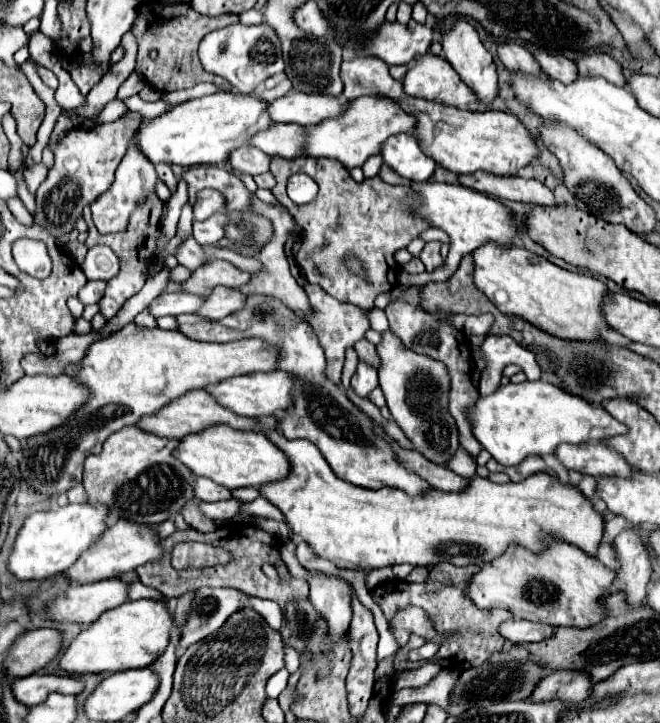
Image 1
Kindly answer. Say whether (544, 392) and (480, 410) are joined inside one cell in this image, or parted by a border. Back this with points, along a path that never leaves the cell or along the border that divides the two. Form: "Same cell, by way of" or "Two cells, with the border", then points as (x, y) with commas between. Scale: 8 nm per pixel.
Same cell, by way of (529, 394), (498, 401)

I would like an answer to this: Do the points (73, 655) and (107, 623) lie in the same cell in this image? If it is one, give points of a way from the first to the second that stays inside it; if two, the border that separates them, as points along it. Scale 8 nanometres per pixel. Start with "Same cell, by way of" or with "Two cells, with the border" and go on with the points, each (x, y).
Same cell, by way of (94, 644)

